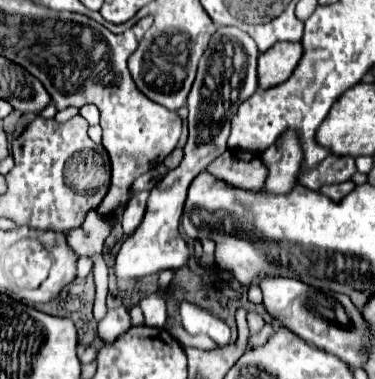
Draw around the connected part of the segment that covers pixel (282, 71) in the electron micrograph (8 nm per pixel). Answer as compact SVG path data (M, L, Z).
M300 43L272 45L266 53L260 55L258 87L270 89L278 83L284 83L292 75L292 71L296 69L300 57L302 57L302 45Z

